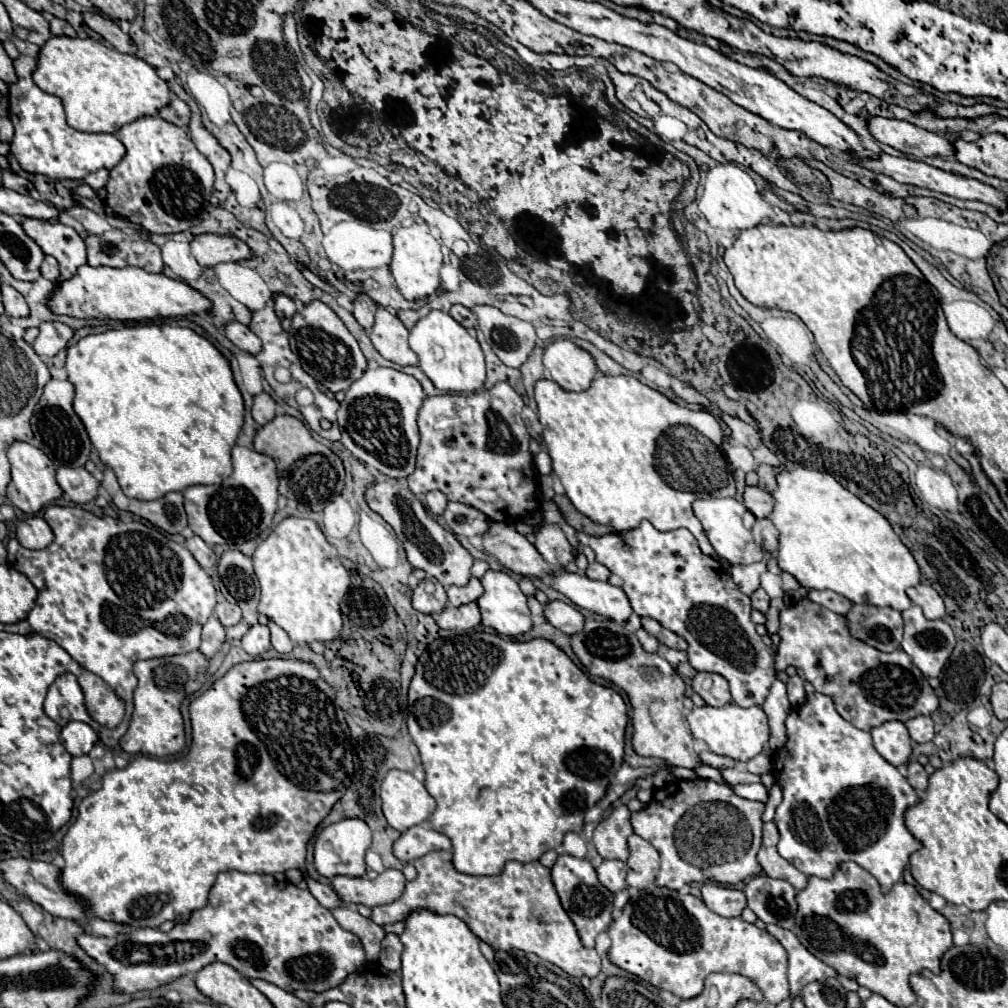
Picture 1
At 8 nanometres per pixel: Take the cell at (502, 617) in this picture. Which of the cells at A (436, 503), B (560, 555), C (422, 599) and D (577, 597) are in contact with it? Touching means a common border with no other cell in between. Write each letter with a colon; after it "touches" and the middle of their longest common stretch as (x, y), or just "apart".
A: apart
B: apart
C: apart
D: apart

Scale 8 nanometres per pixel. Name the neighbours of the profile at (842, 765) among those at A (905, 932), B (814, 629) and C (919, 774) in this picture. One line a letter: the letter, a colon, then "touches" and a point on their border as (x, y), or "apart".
A: touches (861, 868)
B: touches (840, 714)
C: touches (913, 787)

